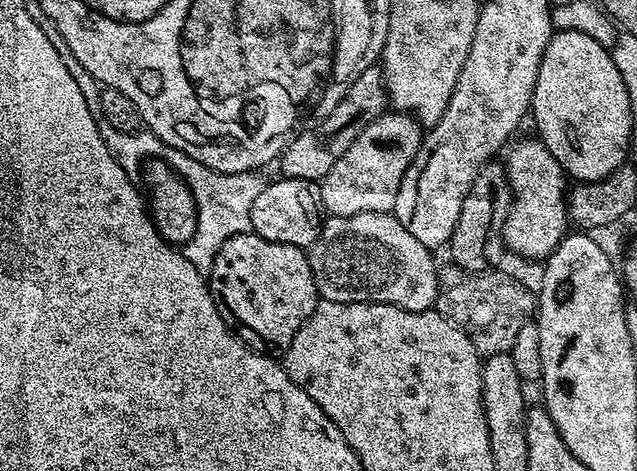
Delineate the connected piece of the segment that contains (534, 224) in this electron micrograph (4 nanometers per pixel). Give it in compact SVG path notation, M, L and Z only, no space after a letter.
M538 138L513 139L503 156L508 188L512 191L512 209L504 220L504 244L528 260L543 261L570 232L566 184L564 188L566 173Z

